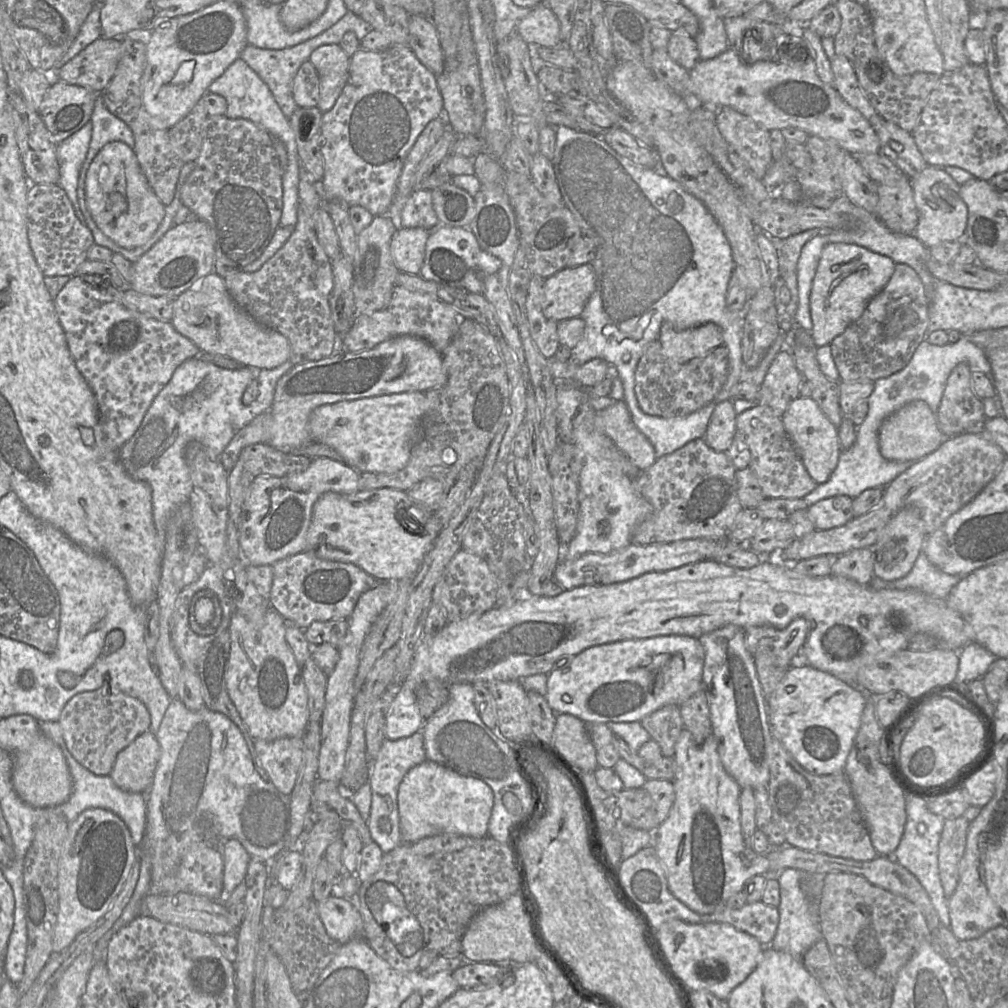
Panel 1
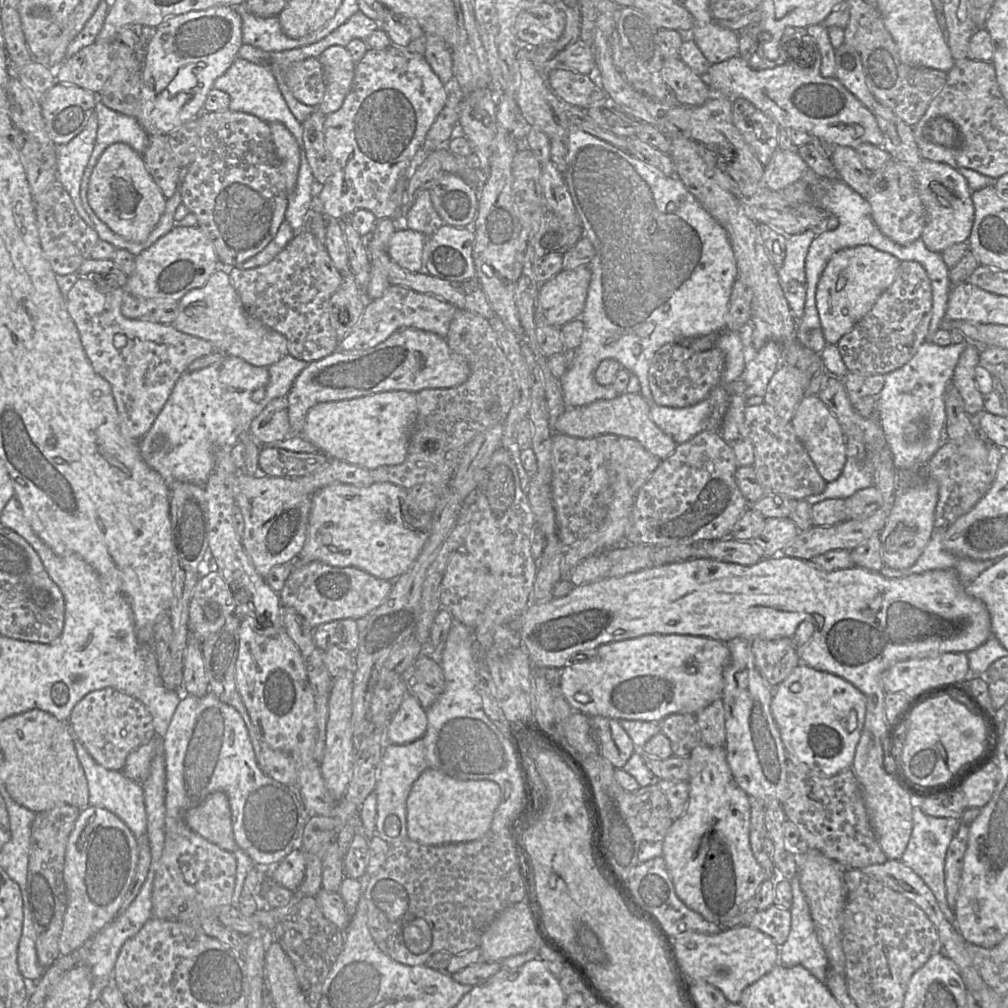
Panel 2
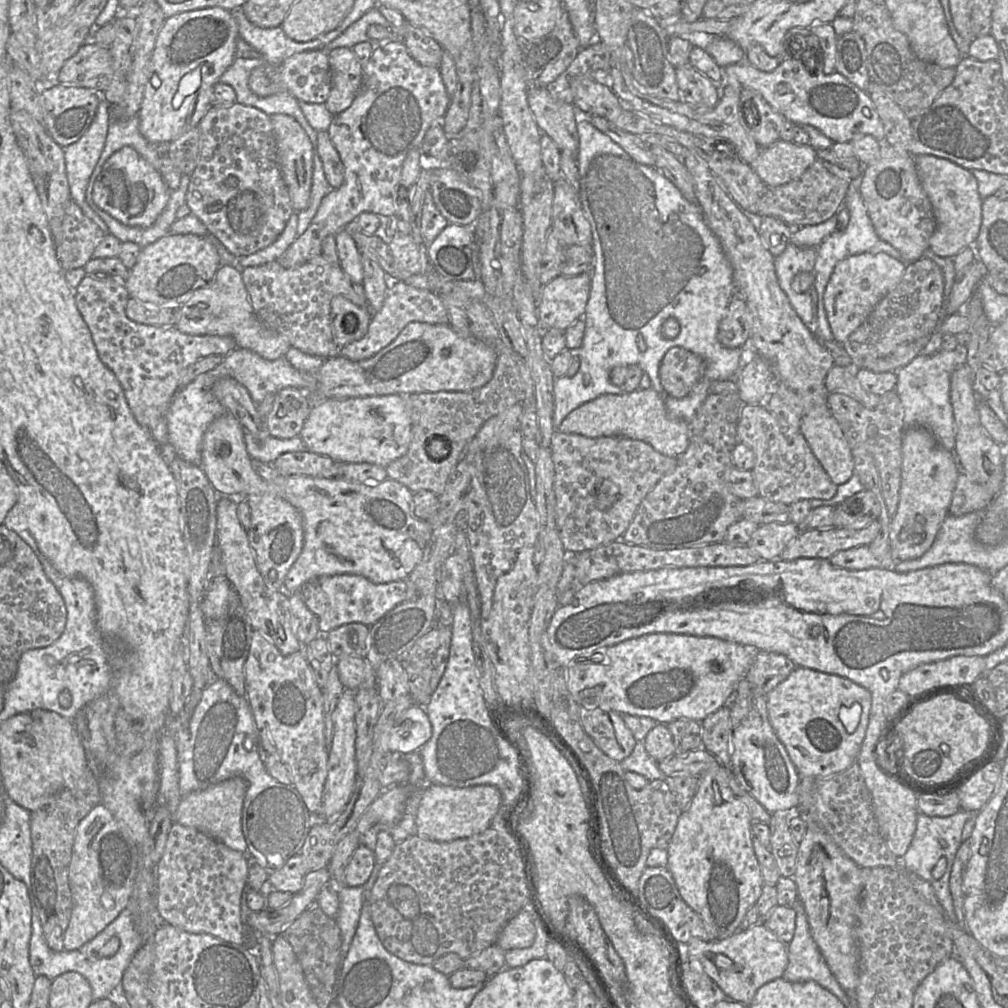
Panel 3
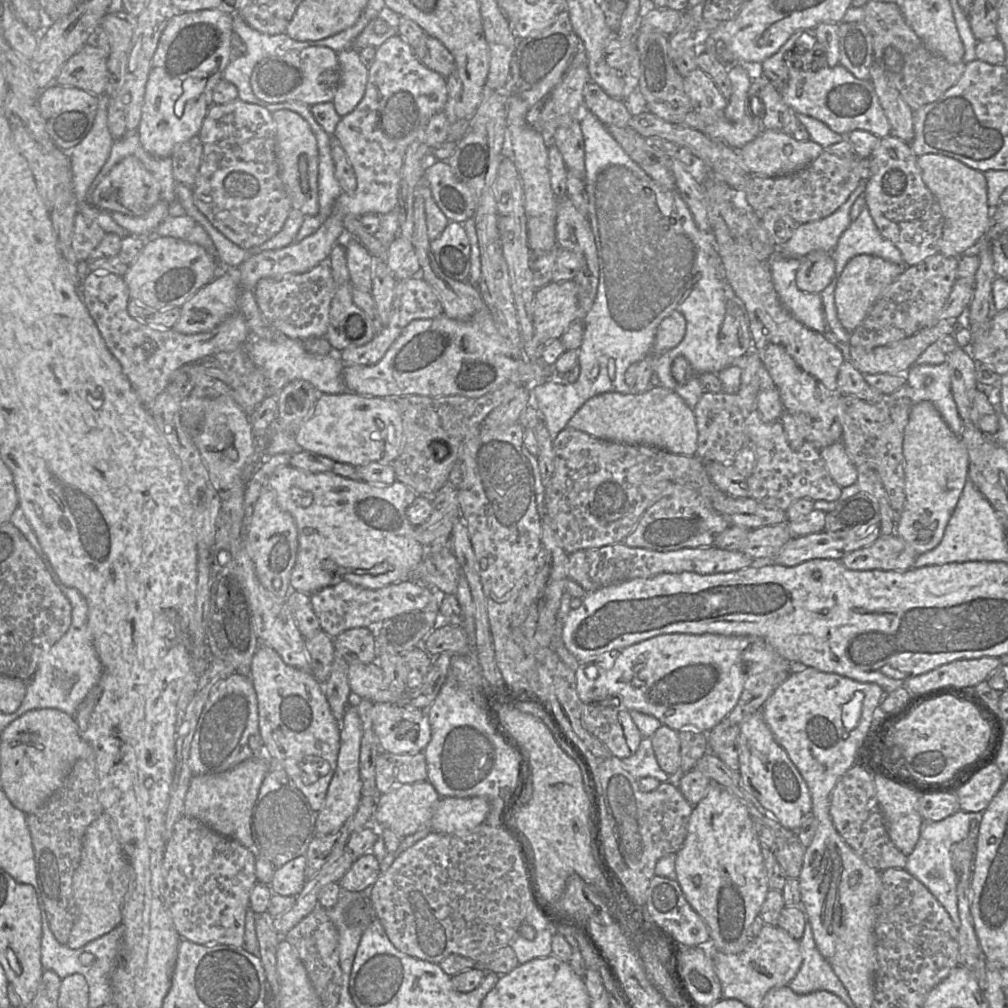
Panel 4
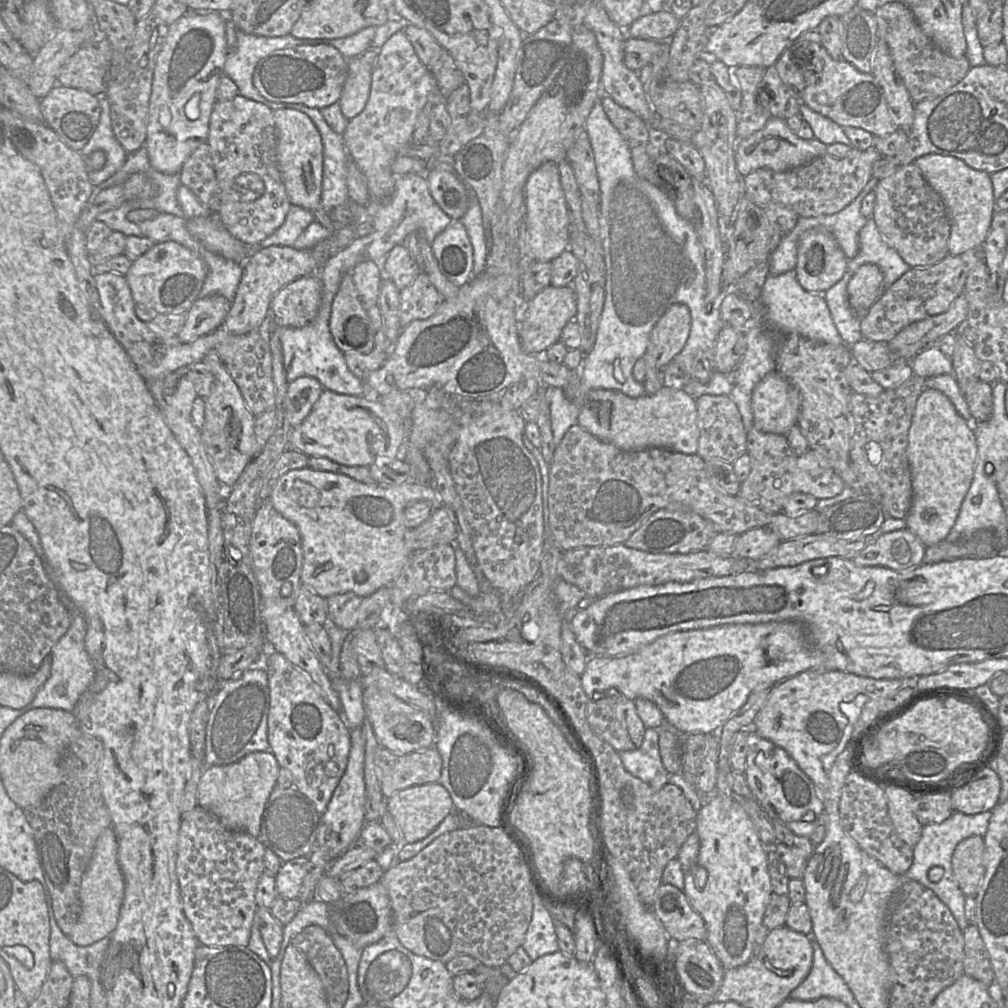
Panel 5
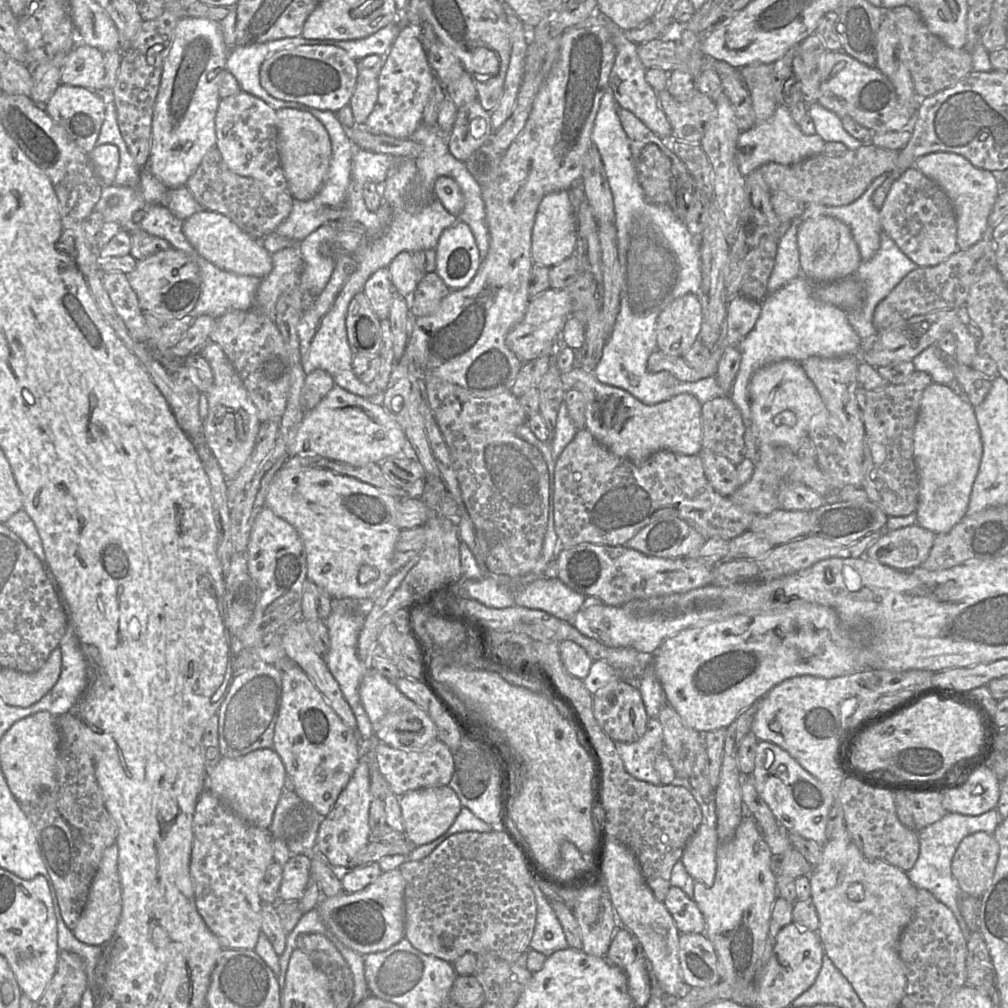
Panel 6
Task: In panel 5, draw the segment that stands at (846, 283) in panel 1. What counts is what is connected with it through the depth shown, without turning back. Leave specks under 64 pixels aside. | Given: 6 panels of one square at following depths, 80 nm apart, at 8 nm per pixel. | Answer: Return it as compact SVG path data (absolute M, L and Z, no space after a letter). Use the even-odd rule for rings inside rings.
M864 264L850 279L847 292L852 310L865 317L872 305L885 292L884 277L875 264Z

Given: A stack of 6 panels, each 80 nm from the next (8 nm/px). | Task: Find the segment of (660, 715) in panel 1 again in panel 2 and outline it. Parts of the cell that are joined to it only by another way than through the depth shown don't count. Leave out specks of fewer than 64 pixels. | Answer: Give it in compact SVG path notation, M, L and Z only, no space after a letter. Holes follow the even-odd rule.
M672 714L660 721L659 726L660 732L669 739L674 756L688 757L701 744L695 715Z

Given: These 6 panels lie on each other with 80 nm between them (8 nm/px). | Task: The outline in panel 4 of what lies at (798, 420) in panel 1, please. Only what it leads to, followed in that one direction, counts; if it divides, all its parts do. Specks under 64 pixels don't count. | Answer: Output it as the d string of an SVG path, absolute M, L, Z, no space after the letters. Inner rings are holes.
M841 441L819 450L833 481L841 488L857 483L857 470Z

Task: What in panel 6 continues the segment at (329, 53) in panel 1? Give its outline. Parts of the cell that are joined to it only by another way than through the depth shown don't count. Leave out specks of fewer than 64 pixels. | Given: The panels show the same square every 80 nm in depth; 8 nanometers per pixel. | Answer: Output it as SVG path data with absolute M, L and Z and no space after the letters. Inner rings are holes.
M358 74L355 89L348 104L356 123L364 124L377 102L378 91L376 77Z

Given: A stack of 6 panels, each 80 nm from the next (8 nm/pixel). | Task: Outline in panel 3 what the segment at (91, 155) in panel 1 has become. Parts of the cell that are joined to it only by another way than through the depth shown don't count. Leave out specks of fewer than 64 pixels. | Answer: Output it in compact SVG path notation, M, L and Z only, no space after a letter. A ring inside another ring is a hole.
M110 109L110 122L105 145L88 183L88 186L92 186L91 193L93 193L93 184L107 159L125 146L134 148L141 157L159 171L159 160L166 155L167 145L150 143L140 132L138 116L126 120L112 119Z

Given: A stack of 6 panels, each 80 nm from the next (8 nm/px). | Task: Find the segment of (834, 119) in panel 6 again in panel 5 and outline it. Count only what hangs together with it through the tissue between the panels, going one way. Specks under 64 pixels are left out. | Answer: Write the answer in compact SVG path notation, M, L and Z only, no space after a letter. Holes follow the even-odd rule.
M805 104L800 106L799 112L802 119L810 125L814 138L818 139L826 146L834 143L851 145L849 138L844 133L843 127L831 119L813 111Z

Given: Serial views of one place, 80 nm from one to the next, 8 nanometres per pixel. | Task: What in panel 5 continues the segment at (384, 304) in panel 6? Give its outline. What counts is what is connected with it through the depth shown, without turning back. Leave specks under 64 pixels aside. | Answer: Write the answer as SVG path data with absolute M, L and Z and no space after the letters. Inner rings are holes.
M370 260L360 262L352 269L351 277L364 305L377 305L383 275L380 267Z

